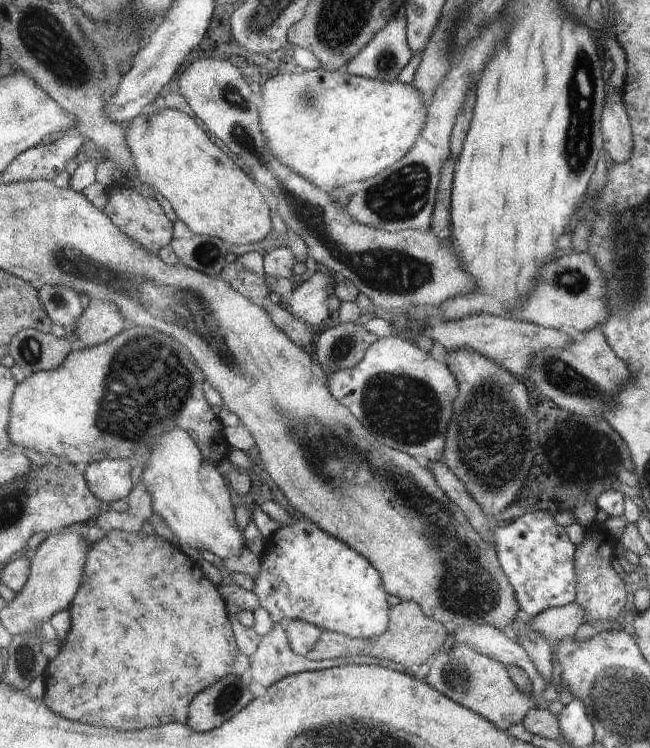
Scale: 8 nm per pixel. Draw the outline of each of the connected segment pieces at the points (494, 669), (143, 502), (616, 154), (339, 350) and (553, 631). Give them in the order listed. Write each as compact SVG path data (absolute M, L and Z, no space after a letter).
M455 645L447 652L440 652L432 658L430 664L431 670L426 682L470 710L490 719L503 731L508 732L514 724L523 723L536 706L532 695L526 694L517 685L509 667L469 645Z
M141 481L130 496L130 508L127 511L111 513L106 509L93 523L106 530L107 533L121 530L136 534L154 516L154 505L150 491Z
M616 94L606 97L604 117L601 118L601 134L605 137L605 149L619 165L631 159L633 140L631 124L624 108L623 98Z
M340 323L324 331L317 342L317 355L326 376L334 371L354 368L365 360L370 347L380 337L372 334L365 324Z
M576 601L563 607L552 607L540 613L529 622L538 633L543 634L553 644L574 638L585 620L585 608Z

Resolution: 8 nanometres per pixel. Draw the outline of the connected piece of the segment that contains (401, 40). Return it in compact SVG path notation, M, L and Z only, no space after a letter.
M408 2L406 6L393 18L384 30L346 67L346 71L353 75L378 79L384 82L398 81L404 68L412 62L415 52L409 43L409 22L407 19Z

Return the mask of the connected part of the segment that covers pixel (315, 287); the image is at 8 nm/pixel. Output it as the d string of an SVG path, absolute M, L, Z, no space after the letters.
M317 271L306 282L297 285L293 295L287 298L286 308L293 317L306 321L310 326L324 324L332 311L329 300L336 294L336 287L337 283L328 271Z

